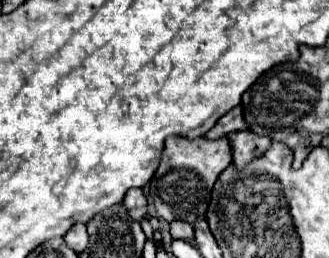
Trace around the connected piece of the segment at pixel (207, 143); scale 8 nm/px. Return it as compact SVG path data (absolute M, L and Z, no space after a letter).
M168 138L164 142L164 158L168 160L172 170L190 168L194 170L212 190L216 178L226 170L232 162L232 152L228 146L228 138L208 140L208 138Z

